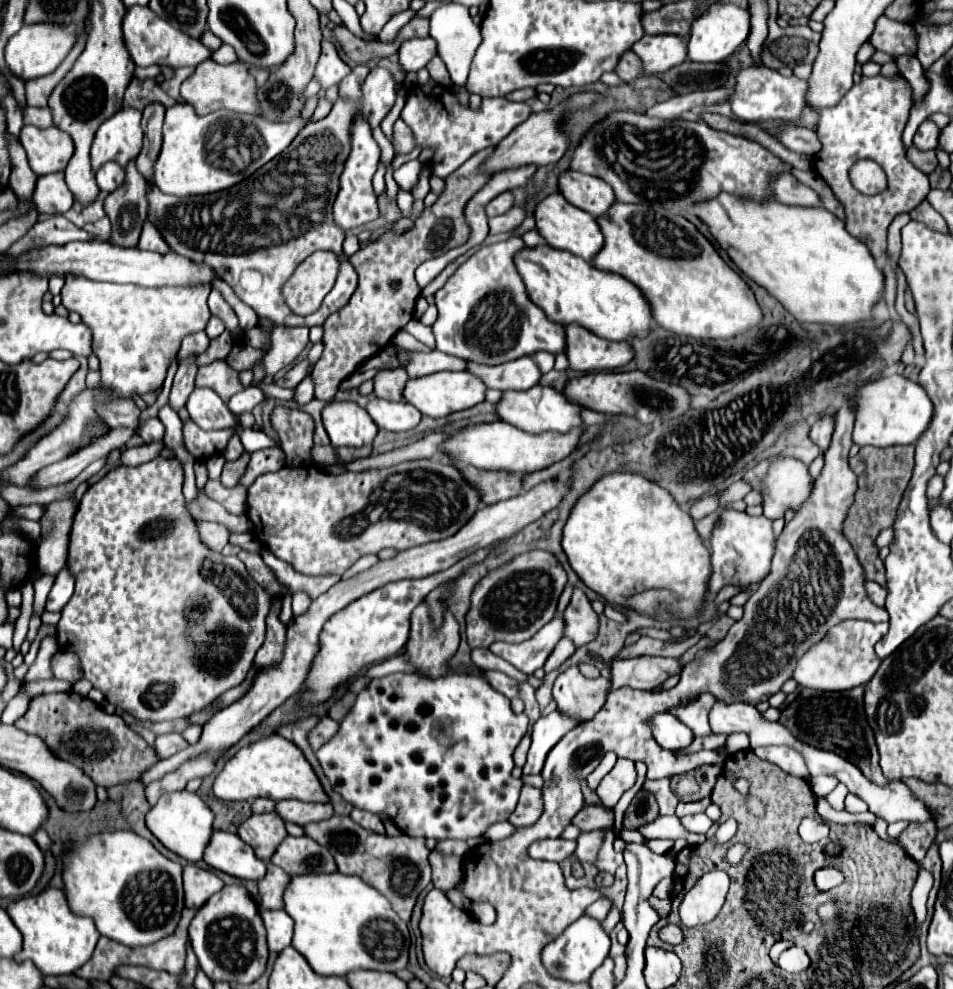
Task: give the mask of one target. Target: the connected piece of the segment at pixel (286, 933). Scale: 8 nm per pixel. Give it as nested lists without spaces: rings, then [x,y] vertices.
[[[261,911],[265,929],[267,929],[267,943],[271,953],[281,953],[285,947],[291,945],[293,939],[293,919],[287,911]]]

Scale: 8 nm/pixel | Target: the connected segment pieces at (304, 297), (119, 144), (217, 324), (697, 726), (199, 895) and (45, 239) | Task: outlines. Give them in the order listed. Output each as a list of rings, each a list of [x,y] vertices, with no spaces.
[[[315,251],[309,255],[283,287],[287,305],[297,315],[315,313],[325,295],[333,289],[339,267],[341,259],[333,251]]]
[[[123,107],[121,111],[117,111],[107,121],[101,123],[91,145],[93,171],[97,171],[107,161],[115,161],[121,167],[125,167],[131,159],[139,155],[143,141],[139,121],[141,121],[139,109]]]
[[[211,317],[209,323],[207,323],[207,327],[205,327],[205,333],[207,333],[211,339],[215,339],[215,337],[219,337],[223,331],[225,331],[223,321],[221,321],[219,317]]]
[[[709,692],[701,695],[701,703],[687,703],[687,705],[679,705],[673,707],[669,713],[677,715],[681,719],[681,723],[685,723],[695,735],[707,735],[709,733],[709,723],[707,723],[707,709],[716,701],[716,698]]]
[[[187,865],[183,869],[183,885],[185,885],[185,905],[199,909],[211,895],[221,891],[225,883],[211,871],[199,869],[195,865]]]
[[[53,215],[47,221],[37,221],[19,241],[9,247],[9,253],[21,255],[27,249],[43,247],[43,245],[67,245],[71,241],[93,241],[97,239],[93,233],[87,233],[81,227],[75,227],[63,215]]]

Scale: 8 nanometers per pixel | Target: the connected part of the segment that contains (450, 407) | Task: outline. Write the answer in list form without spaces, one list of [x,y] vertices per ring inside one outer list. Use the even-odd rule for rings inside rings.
[[[439,371],[419,379],[409,379],[403,391],[403,397],[427,417],[445,417],[449,413],[463,411],[477,403],[483,403],[485,391],[487,391],[487,385],[477,375],[471,375],[469,371]]]

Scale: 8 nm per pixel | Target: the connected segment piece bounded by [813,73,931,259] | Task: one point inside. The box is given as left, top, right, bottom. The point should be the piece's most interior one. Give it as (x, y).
(871, 127)

